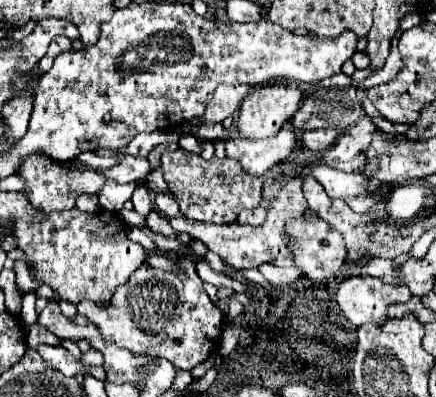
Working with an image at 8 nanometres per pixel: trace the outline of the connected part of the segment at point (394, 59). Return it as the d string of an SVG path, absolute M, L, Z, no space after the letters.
M398 30L396 36L392 38L392 48L390 48L390 56L388 56L388 60L386 60L386 66L384 66L380 72L376 72L376 74L372 74L370 78L366 78L364 82L360 82L360 84L358 84L360 88L372 88L372 86L376 86L376 84L388 82L390 78L394 78L394 76L398 74L398 70L404 68L404 62L402 62L402 58L400 58L400 52L398 52L398 46L396 46L400 34L402 34L402 32Z

